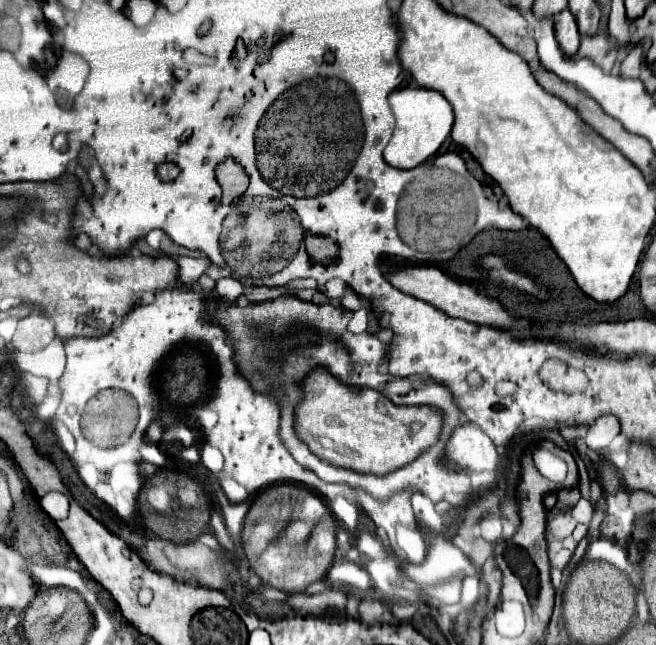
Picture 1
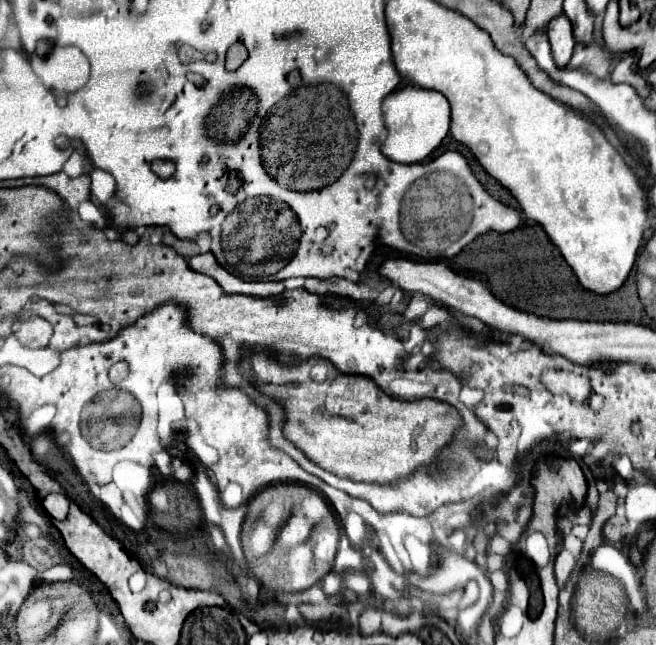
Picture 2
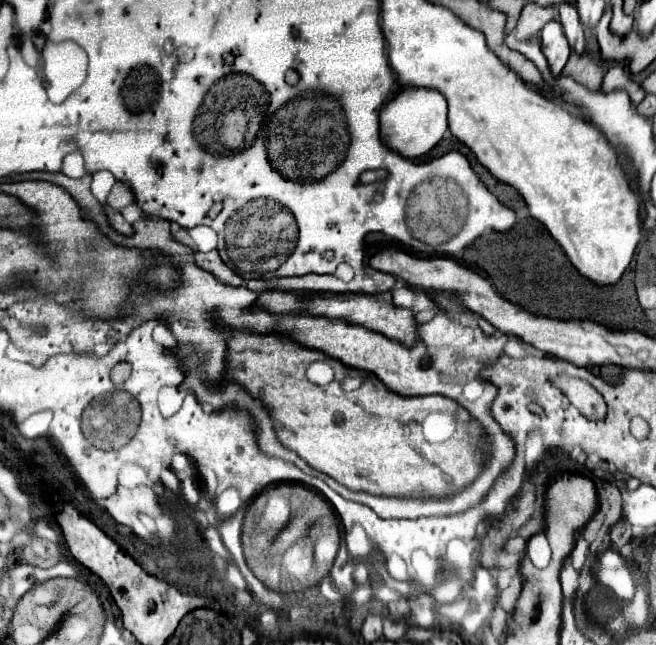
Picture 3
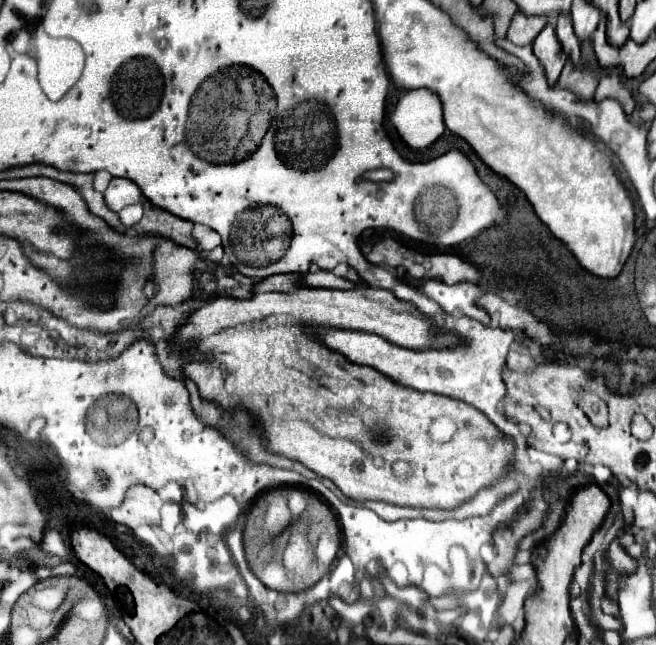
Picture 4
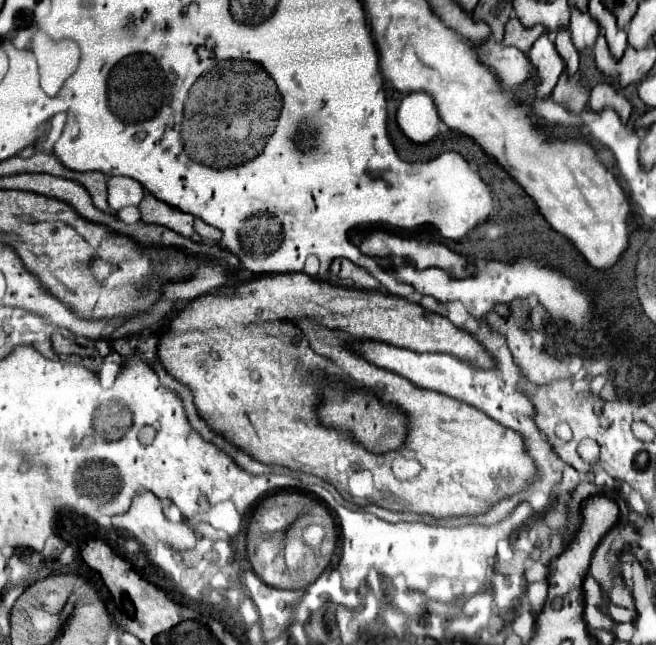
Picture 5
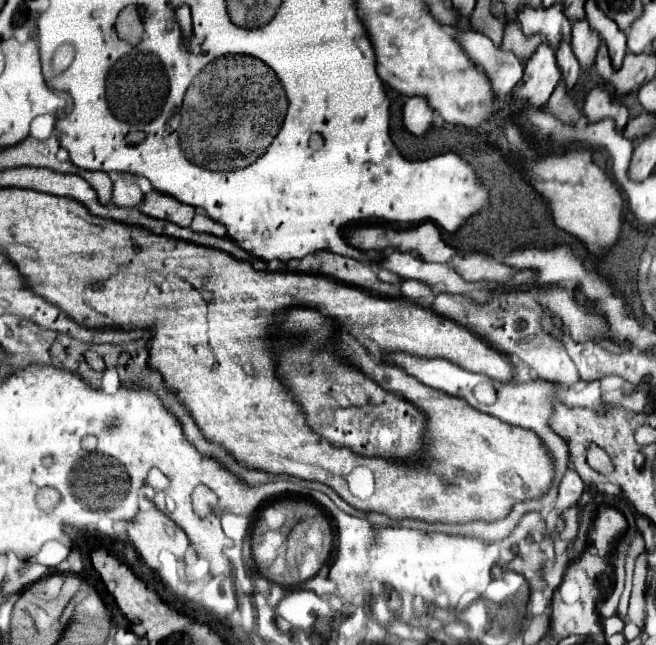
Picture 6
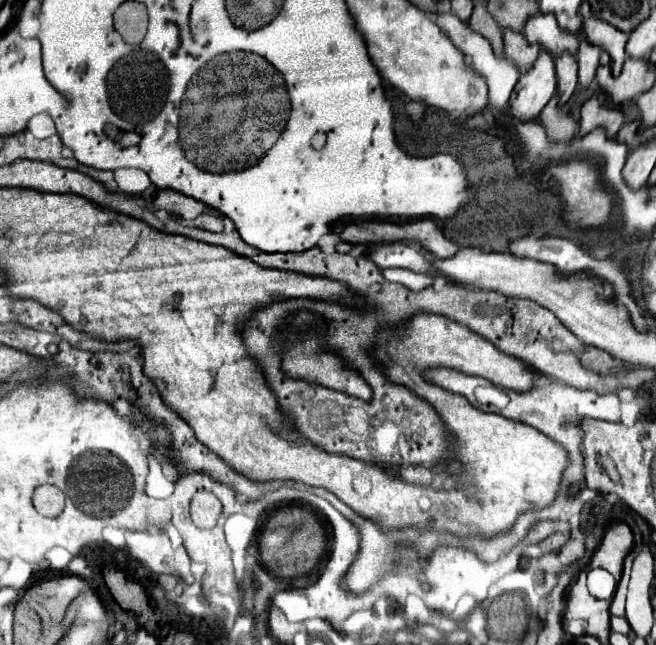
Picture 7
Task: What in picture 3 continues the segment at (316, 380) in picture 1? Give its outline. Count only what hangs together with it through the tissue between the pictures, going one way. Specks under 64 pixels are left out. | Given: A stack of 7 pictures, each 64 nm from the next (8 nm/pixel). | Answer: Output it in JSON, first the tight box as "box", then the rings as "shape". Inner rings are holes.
{"box":[226,332,484,498],"shape":[[[236,332],[228,338],[226,378],[242,384],[254,398],[258,398],[260,392],[266,392],[264,404],[270,410],[280,442],[298,452],[312,468],[332,476],[350,490],[362,490],[380,496],[426,494],[444,498],[462,490],[480,474],[484,462],[484,454],[478,450],[482,428],[454,400],[444,400],[444,396],[398,396],[380,384],[374,374],[352,370],[338,360],[332,360],[332,382],[318,386],[306,378],[308,366],[318,360],[330,364],[330,358],[324,352],[302,348],[288,338],[282,340],[276,334],[256,336],[248,332]]]}

